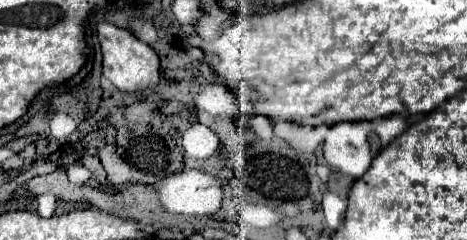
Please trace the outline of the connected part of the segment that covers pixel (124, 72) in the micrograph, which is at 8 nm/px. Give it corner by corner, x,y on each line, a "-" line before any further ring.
109,22
99,24
97,34
103,54
103,76
111,80
119,90
135,92
135,90
145,90
159,82
159,58
155,50
149,48
145,42
141,42
135,34

